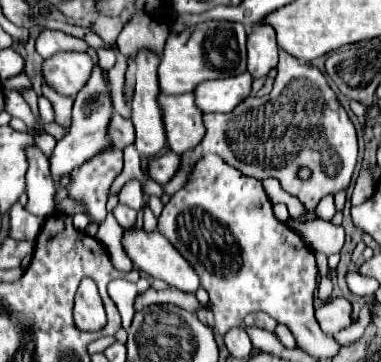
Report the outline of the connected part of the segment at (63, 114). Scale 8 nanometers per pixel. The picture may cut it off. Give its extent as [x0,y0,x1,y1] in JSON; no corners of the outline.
[43,86,73,128]

